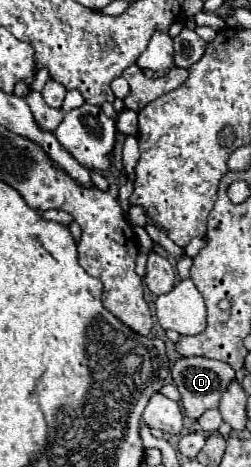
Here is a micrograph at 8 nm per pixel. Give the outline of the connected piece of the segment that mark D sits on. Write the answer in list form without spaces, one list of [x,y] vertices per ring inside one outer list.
[[[192,356],[192,358],[180,358],[178,362],[174,362],[172,378],[182,394],[182,408],[186,412],[186,416],[192,420],[198,420],[198,416],[202,416],[202,412],[218,406],[228,384],[234,380],[234,370],[226,362]]]

